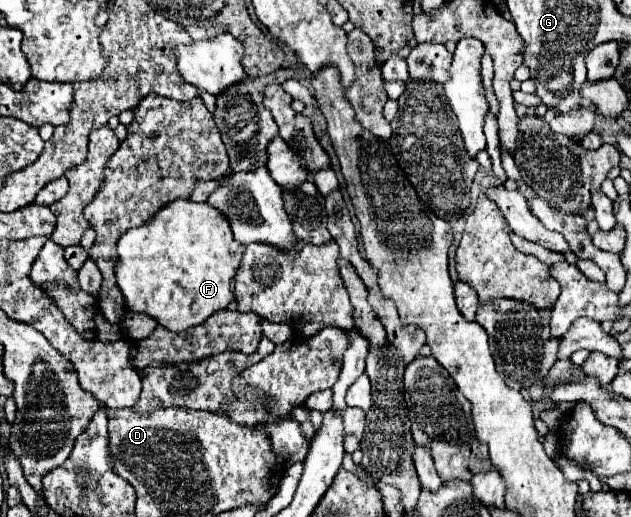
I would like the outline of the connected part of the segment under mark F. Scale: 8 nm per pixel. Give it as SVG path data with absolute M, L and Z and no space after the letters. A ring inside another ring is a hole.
M181 198L157 210L147 224L127 230L117 242L117 252L117 284L129 310L149 314L167 330L183 332L233 302L231 280L245 246L233 240L223 212L205 202Z

